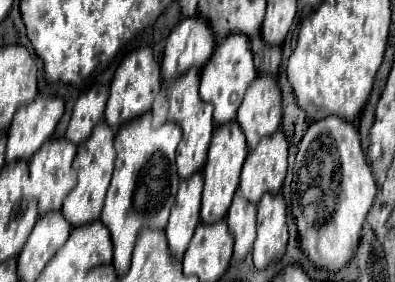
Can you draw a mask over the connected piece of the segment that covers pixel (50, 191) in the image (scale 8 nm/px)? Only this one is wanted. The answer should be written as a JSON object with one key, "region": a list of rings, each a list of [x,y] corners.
{"region":[[[50,139],[44,143],[40,153],[32,157],[30,177],[40,183],[42,191],[38,197],[40,215],[48,211],[60,211],[64,197],[76,185],[76,169],[74,169],[76,145],[66,139]]]}

